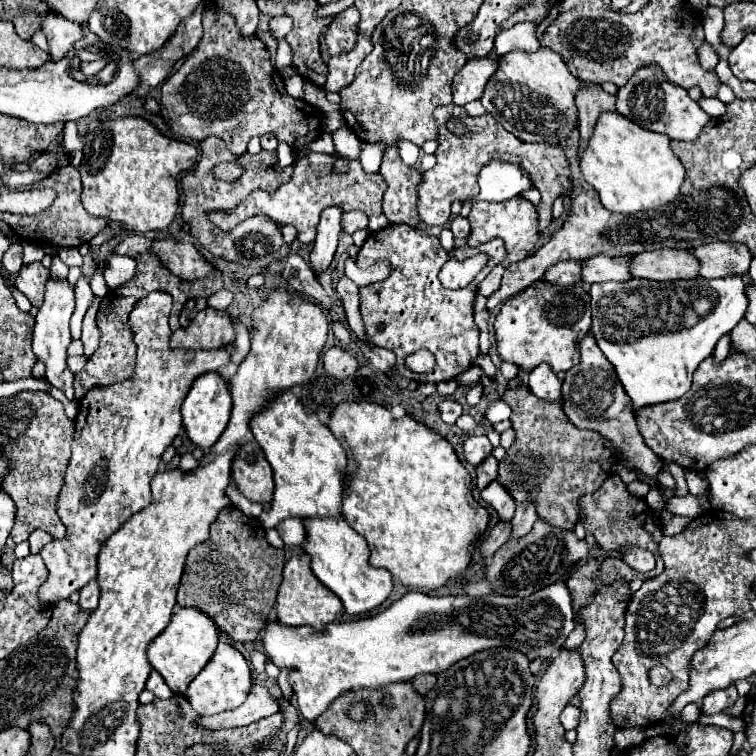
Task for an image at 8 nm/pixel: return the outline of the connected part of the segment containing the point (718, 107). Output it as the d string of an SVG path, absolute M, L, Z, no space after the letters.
M701 96L699 98L699 106L711 116L711 118L719 118L723 112L725 112L725 104L717 98L707 98L707 96Z

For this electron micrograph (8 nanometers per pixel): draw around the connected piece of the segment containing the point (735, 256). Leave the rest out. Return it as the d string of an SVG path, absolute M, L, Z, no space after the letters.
M705 244L695 248L693 256L701 264L699 276L707 280L745 274L751 262L749 248L743 248L743 244Z

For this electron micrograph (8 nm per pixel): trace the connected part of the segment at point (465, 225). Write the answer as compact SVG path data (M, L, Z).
M457 216L453 222L451 222L451 230L455 234L455 238L467 238L469 236L469 220L463 218L463 216Z

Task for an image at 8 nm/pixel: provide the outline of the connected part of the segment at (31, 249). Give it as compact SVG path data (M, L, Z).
M23 240L23 264L33 264L39 262L45 256L43 248L31 240Z

